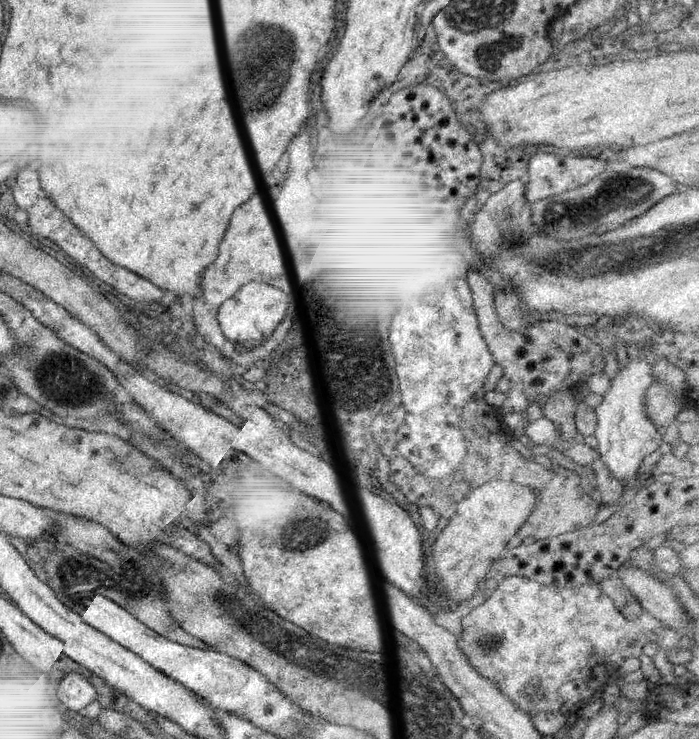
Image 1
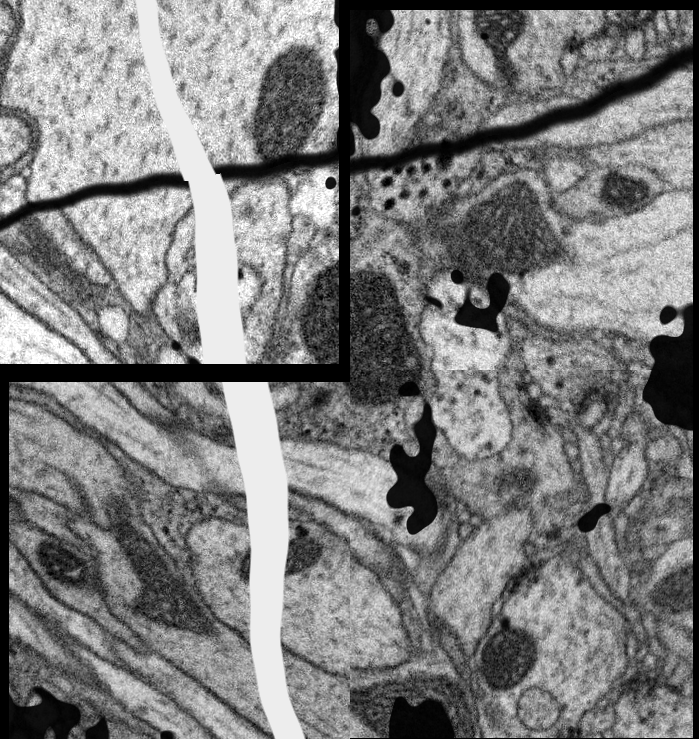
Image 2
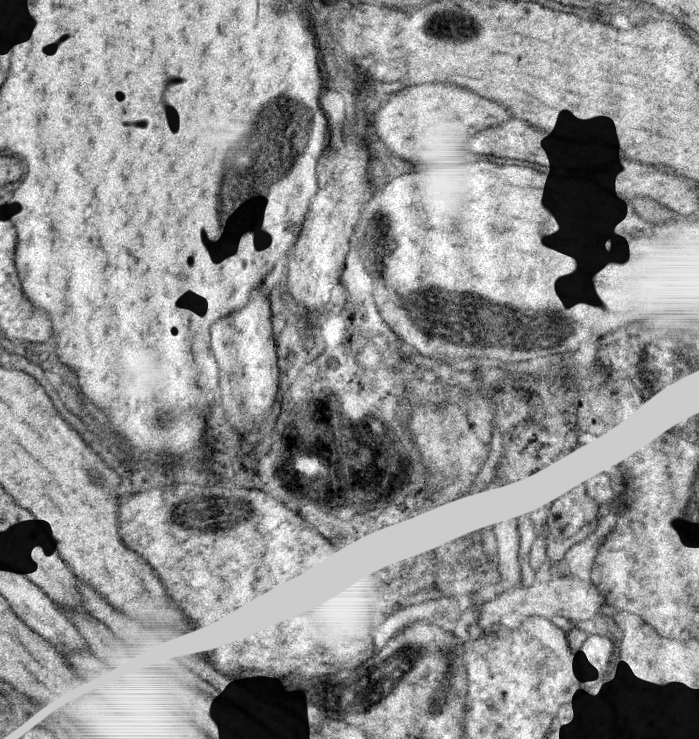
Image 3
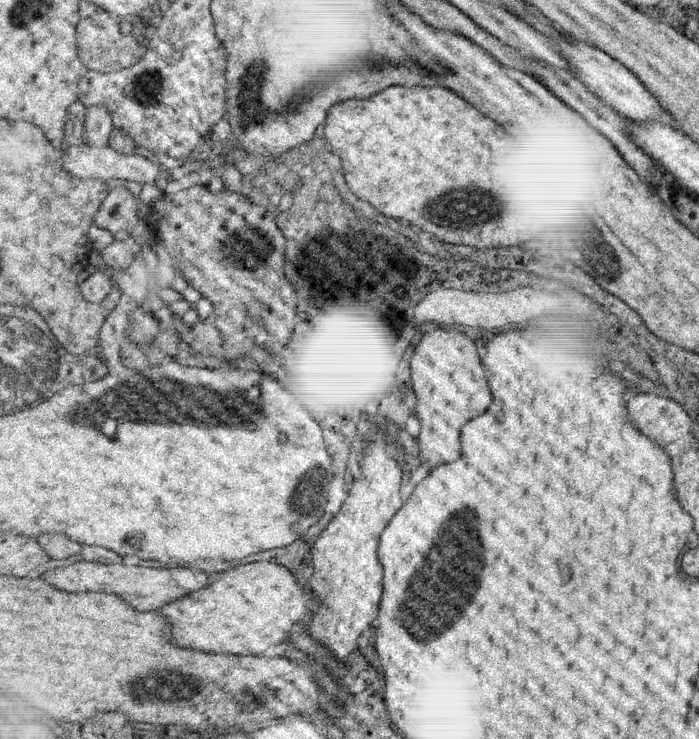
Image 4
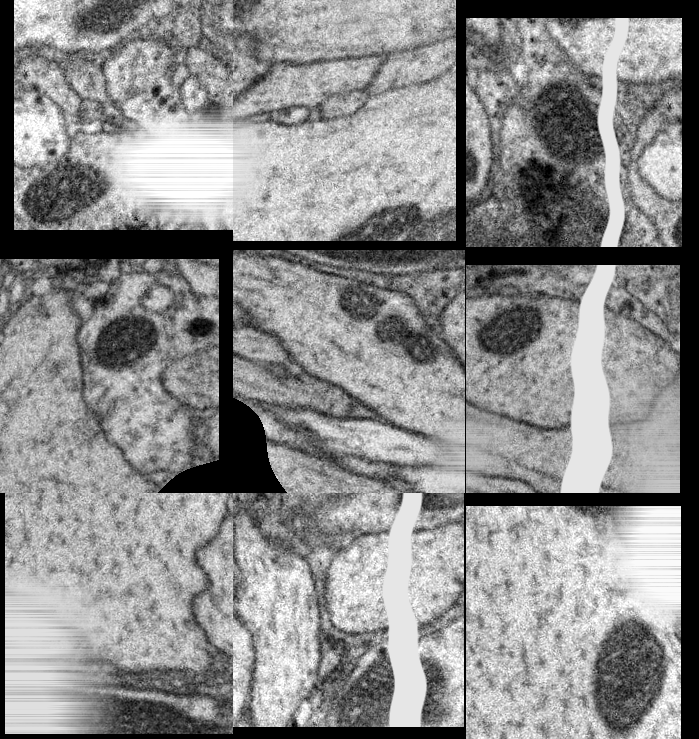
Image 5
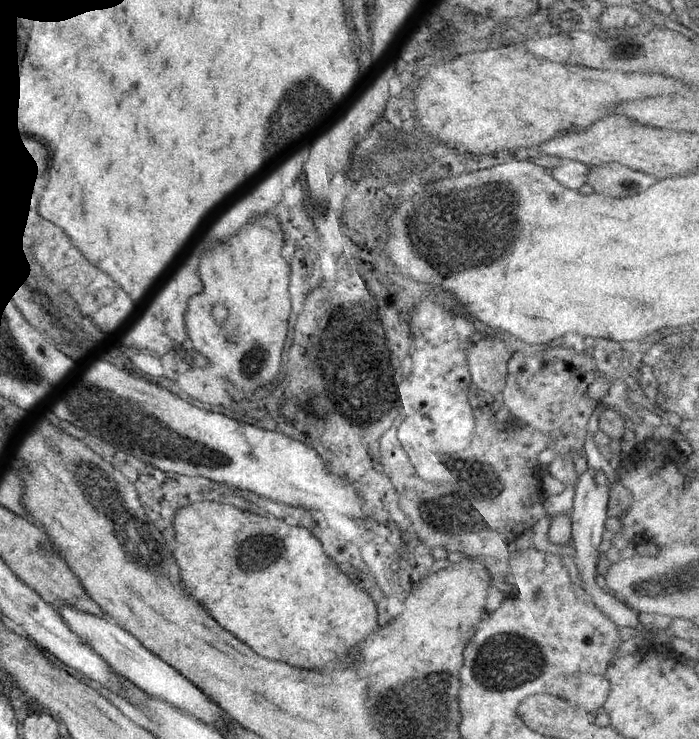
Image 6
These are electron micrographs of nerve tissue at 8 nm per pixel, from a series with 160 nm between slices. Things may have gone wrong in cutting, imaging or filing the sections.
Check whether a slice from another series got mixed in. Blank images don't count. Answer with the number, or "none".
none

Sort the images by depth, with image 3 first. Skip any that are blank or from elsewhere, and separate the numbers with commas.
3, 4, 5, 6, 2, 1

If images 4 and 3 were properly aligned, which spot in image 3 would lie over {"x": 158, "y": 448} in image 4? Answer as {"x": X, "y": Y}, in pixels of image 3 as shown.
{"x": 534, "y": 277}

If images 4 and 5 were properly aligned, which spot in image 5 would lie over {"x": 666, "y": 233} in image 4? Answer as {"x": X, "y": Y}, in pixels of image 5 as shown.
{"x": 305, "y": 353}

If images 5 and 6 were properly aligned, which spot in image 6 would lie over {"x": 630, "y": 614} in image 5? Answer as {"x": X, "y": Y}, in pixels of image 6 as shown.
{"x": 318, "y": 103}

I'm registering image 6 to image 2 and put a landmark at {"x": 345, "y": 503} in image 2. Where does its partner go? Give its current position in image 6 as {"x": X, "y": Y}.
{"x": 307, "y": 506}

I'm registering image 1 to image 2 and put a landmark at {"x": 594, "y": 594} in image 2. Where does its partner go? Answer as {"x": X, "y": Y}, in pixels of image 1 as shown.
{"x": 589, "y": 588}

